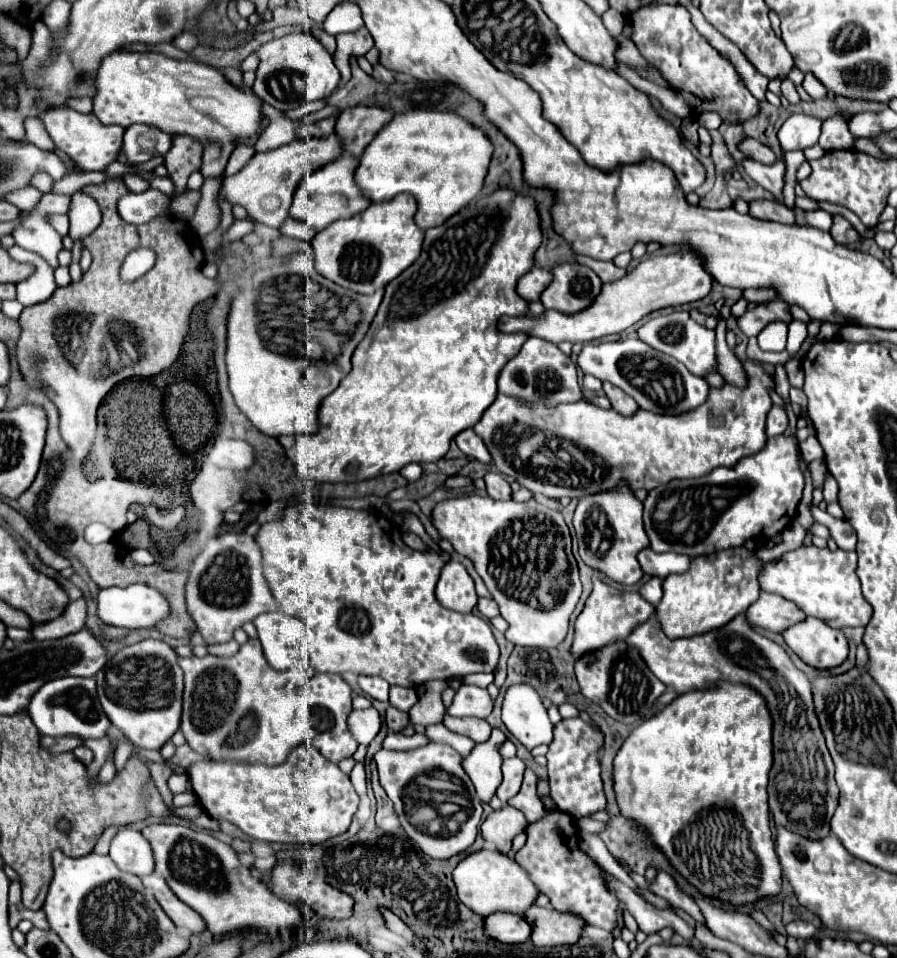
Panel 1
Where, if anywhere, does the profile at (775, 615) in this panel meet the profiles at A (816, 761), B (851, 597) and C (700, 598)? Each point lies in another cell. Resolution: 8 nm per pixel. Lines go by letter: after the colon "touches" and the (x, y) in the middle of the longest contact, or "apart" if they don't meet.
A: touches (750, 622)
B: touches (787, 599)
C: touches (754, 602)

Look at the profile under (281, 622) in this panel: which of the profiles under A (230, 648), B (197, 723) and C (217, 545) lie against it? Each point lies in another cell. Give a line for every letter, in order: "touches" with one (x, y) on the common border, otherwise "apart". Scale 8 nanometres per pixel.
A: apart
B: touches (264, 655)
C: touches (261, 613)

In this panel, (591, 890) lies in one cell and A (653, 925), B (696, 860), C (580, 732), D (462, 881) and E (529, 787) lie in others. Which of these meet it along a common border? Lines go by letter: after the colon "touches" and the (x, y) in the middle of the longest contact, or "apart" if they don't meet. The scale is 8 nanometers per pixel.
A: touches (617, 896)
B: apart
C: touches (566, 813)
D: touches (528, 874)
E: touches (538, 819)

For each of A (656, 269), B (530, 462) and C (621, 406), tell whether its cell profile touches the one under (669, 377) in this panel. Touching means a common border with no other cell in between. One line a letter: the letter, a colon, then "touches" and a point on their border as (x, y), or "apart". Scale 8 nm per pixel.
A: touches (596, 341)
B: touches (679, 413)
C: touches (624, 392)

